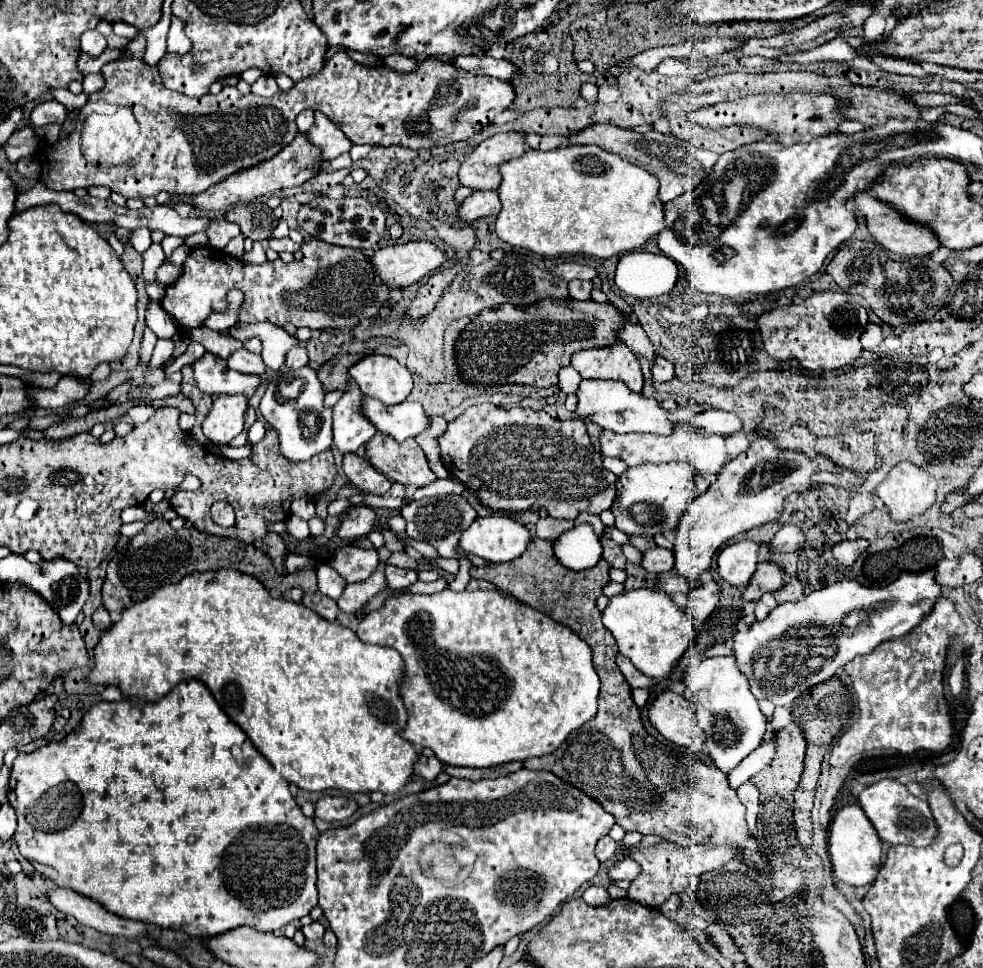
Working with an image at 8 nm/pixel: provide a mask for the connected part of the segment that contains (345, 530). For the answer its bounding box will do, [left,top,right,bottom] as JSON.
[338,507,376,541]

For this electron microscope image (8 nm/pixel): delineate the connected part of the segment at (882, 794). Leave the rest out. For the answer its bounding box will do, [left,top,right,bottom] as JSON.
[858,779,936,847]

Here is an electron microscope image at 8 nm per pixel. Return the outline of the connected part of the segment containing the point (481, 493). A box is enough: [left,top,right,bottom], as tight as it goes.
[438,403,616,521]

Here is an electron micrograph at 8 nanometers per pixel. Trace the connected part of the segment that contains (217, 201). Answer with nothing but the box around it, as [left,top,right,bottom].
[172,133,320,213]

